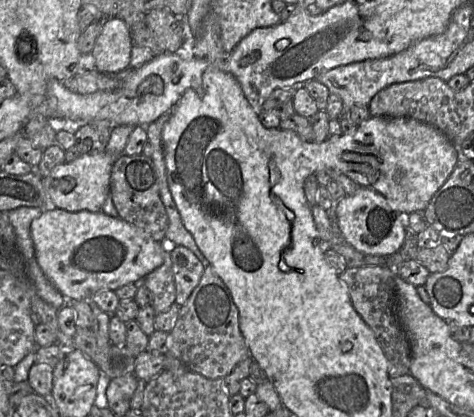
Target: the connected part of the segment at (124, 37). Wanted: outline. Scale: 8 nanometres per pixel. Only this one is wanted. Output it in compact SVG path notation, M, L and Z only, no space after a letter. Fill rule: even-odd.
M104 19L101 33L91 52L93 67L106 74L121 74L130 68L133 46L131 31L122 19Z

